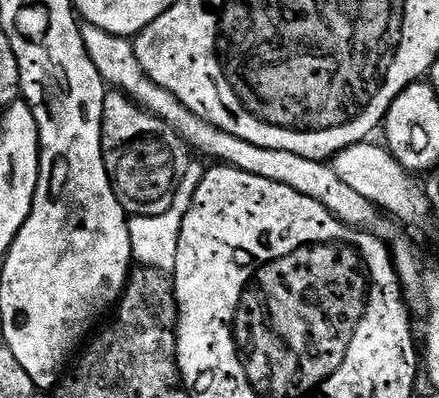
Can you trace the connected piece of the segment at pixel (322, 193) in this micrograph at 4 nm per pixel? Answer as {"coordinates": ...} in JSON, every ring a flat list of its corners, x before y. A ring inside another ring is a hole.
{"coordinates":[[87,23,81,24,80,35,82,37,82,43,94,63,94,67,98,67,98,71,102,75,104,82,111,86,113,90,123,93,125,97,132,98,140,108,148,110,148,112,153,113,158,119,165,121,179,137,183,138,184,144,191,147,195,152,197,149,198,152,205,153,208,157,213,157,211,159,213,162,221,165,231,165,232,168,241,169,250,175,258,175,262,179,274,179,274,183,286,183,286,187,294,187,294,191,298,191,302,195,310,195,310,199,314,199,318,203,326,206,343,225,359,227,365,231,379,230,380,217,382,218,381,210,377,209,374,203,370,203,370,199,365,199,362,195,358,195,358,191,354,191,348,184,342,183,342,179,338,179,338,175,332,170,331,164,323,161,315,161,314,159,306,159,302,155,293,155,290,151,270,151,266,147,254,147,254,143,246,143,244,139,238,139,234,135,230,135,226,131,214,127,208,121,198,115,194,115,194,111,187,109,178,98,170,95,162,87,158,87,156,83,144,74,142,63,138,63,136,46,129,38,115,37]]}

